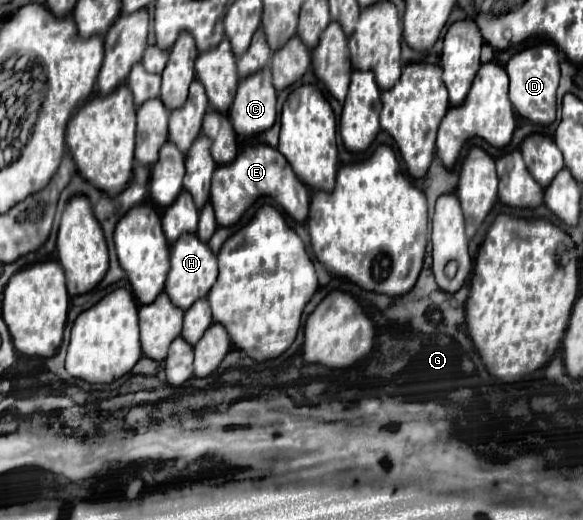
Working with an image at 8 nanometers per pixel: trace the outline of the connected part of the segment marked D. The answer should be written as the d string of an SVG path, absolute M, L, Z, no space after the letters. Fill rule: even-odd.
M544 42L512 54L506 72L510 76L510 102L514 110L536 124L552 124L556 120L556 90L560 80L556 46Z

